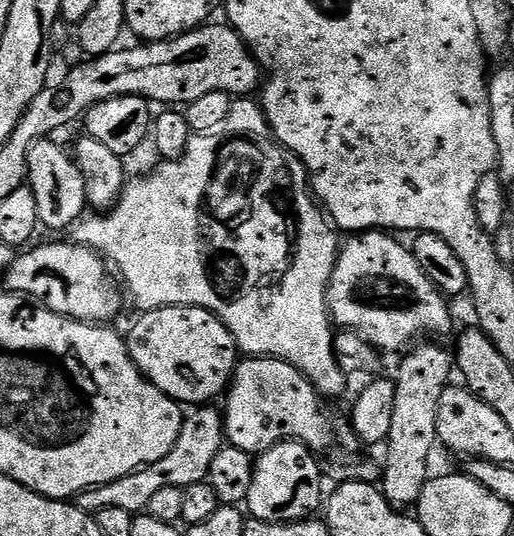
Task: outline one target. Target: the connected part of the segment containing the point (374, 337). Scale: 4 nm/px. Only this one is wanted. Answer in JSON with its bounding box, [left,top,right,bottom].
[327,230,451,352]

